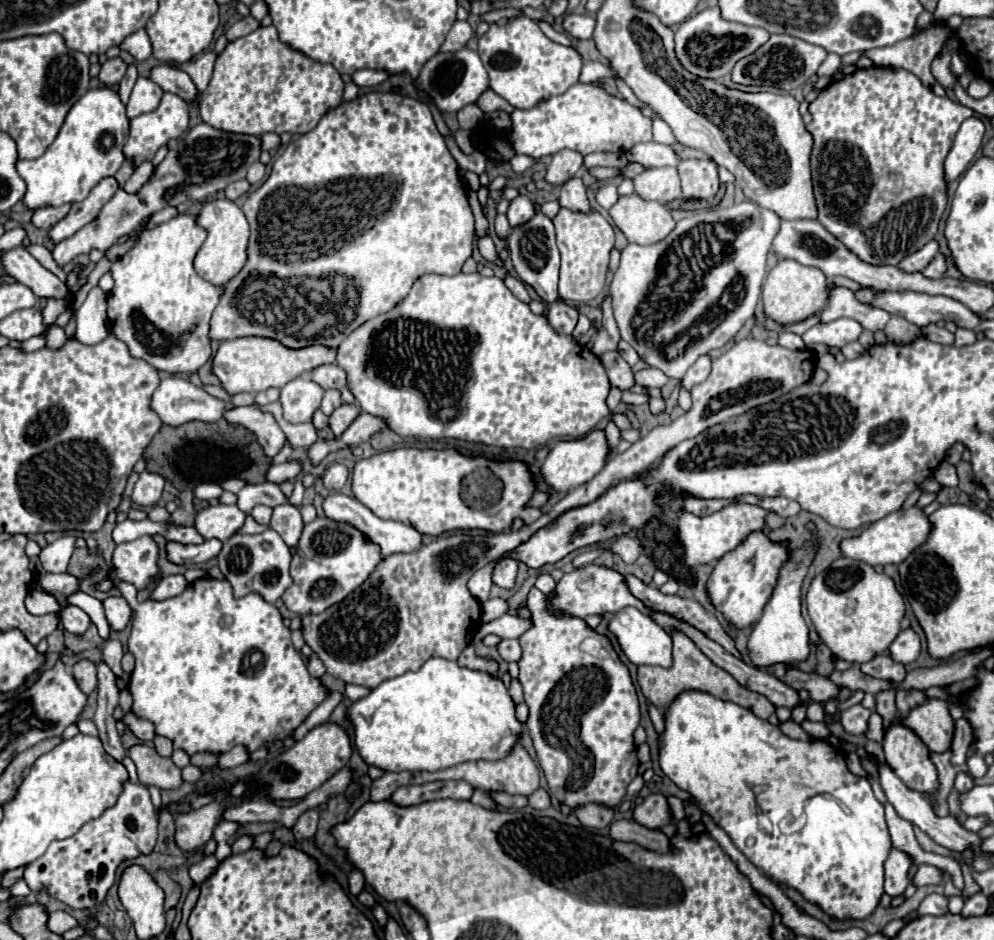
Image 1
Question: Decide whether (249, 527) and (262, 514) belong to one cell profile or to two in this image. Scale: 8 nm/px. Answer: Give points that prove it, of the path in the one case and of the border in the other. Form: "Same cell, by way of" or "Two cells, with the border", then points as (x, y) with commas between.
Two cells, with the border (250, 513), (254, 517), (254, 520), (256, 520), (256, 522), (259, 522), (260, 524), (269, 525)

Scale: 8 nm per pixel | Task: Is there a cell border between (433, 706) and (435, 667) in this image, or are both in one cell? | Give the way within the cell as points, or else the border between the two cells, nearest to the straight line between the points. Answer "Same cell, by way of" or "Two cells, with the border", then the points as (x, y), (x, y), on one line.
Same cell, by way of (433, 685)

